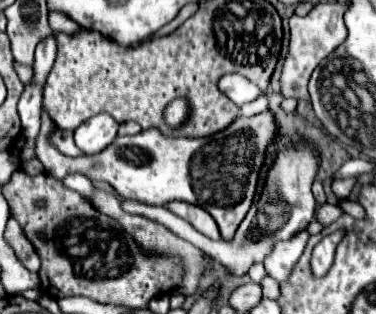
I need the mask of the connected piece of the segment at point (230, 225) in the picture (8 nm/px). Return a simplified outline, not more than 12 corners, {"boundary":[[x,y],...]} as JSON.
{"boundary":[[270,111],[214,137],[116,137],[96,155],[36,155],[124,199],[204,207],[230,241],[246,217]]}

